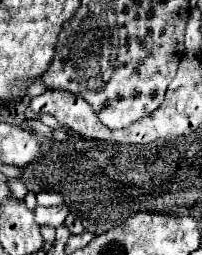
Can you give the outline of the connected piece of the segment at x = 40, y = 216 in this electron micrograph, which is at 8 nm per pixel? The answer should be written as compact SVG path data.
M35 206L35 222L39 226L53 226L57 228L59 224L63 224L65 216L69 214L67 206Z

